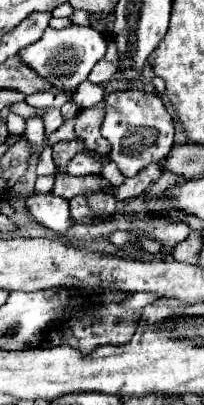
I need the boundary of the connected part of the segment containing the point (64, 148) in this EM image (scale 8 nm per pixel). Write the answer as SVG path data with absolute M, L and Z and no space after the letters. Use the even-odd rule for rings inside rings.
M78 139L68 141L68 143L56 143L56 145L54 145L54 149L52 149L52 153L54 153L54 163L56 163L58 171L62 171L62 173L64 173L64 169L66 169L66 165L68 165L68 161L70 161L76 153L80 153L80 151L90 153L90 151L84 147L84 143L82 143L82 141L78 141Z

